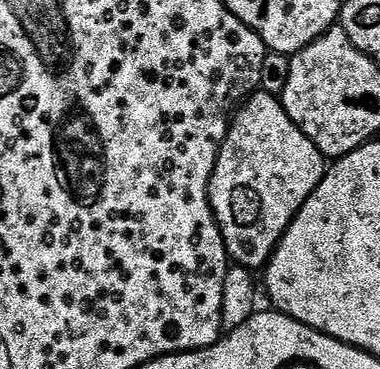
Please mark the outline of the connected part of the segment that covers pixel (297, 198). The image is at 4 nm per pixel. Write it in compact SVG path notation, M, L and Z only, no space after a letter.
M252 94L232 117L209 188L211 211L223 234L228 259L252 272L262 271L324 173L322 152L293 124L282 101L274 94Z

